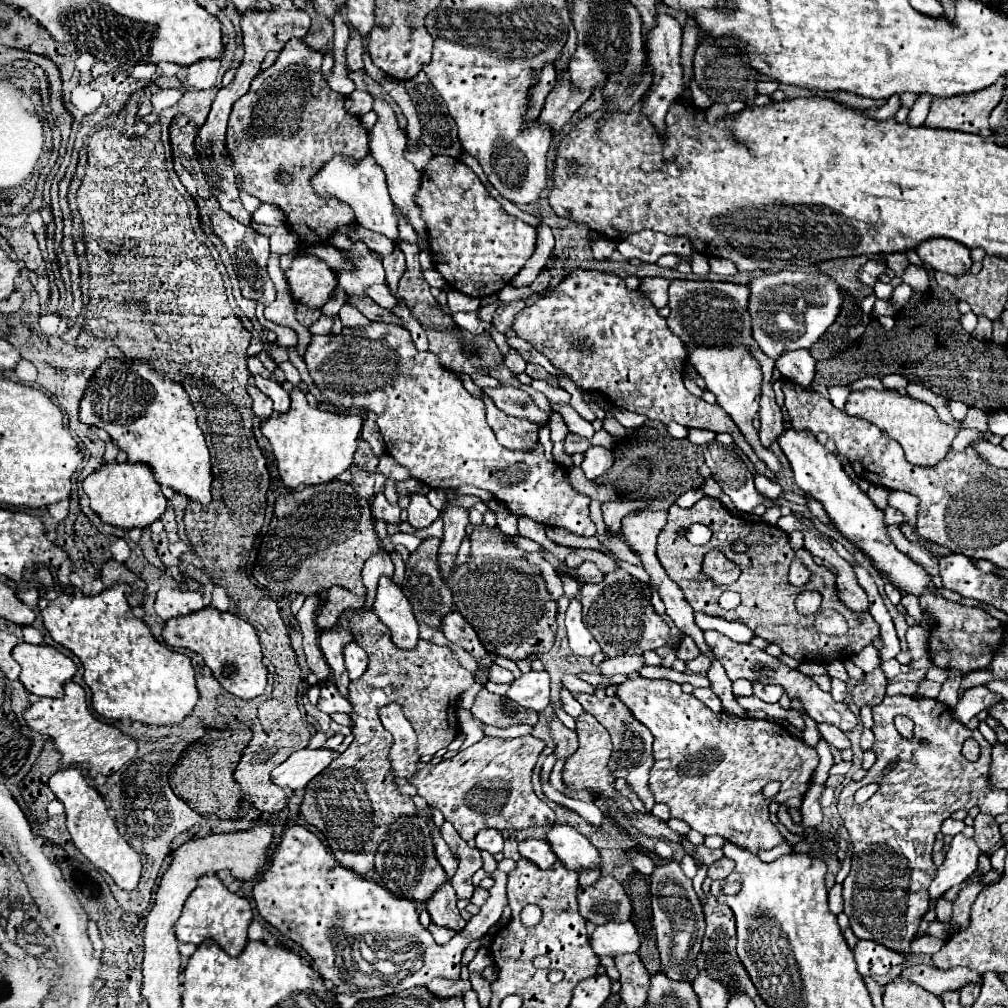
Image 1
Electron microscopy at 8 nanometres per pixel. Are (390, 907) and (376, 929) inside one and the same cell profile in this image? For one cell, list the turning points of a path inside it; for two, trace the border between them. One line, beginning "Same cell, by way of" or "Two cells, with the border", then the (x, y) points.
Same cell, by way of (385, 928)

